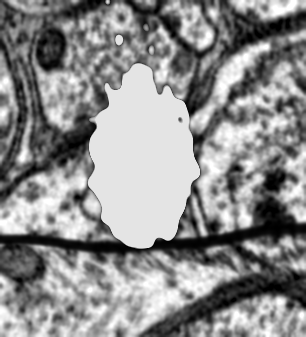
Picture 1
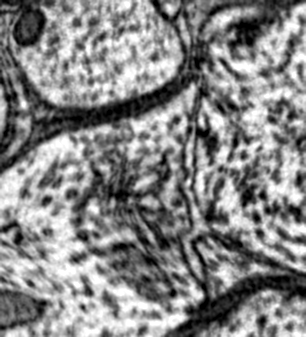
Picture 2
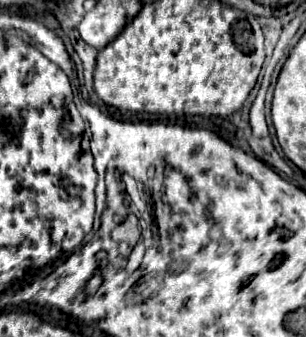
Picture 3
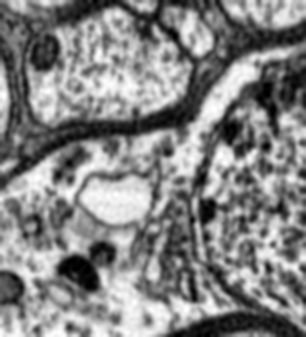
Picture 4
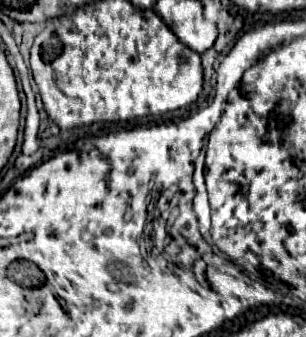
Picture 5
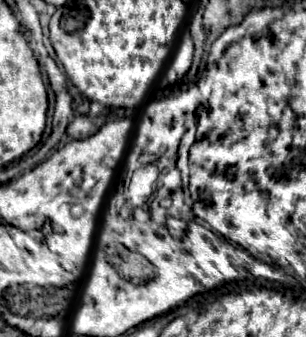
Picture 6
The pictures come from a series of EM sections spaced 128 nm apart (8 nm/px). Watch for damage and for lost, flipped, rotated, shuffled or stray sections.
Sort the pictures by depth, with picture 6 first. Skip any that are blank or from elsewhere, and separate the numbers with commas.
6, 2, 3, 5, 1, 4

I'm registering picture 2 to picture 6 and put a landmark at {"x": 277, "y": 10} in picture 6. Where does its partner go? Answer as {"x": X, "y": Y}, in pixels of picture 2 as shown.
{"x": 257, "y": 7}

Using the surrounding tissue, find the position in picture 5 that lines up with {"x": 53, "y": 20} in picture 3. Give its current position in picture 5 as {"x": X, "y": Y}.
{"x": 241, "y": 27}

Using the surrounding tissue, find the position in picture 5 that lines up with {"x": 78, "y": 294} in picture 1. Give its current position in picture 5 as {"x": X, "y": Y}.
{"x": 80, "y": 312}

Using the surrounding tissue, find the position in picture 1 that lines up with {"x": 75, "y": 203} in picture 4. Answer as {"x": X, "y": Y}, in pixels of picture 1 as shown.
{"x": 79, "y": 208}

